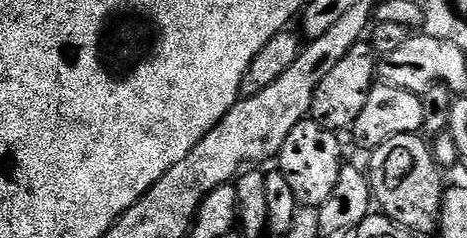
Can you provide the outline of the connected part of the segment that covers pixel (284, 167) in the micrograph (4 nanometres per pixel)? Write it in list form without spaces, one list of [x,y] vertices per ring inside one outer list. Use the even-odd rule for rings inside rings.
[[[307,119],[296,123],[288,139],[284,139],[284,147],[280,147],[276,158],[276,169],[288,181],[288,187],[292,189],[292,195],[298,200],[299,206],[306,208],[307,205],[310,211],[316,211],[326,202],[328,195],[336,191],[336,183],[344,164],[338,137],[335,130],[325,129],[312,119]]]

